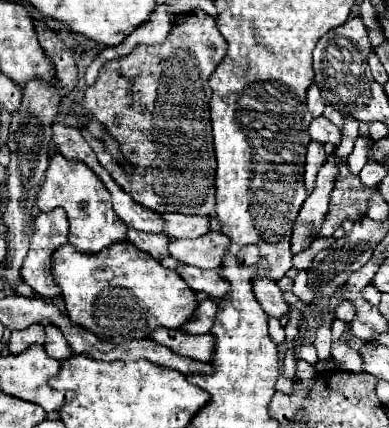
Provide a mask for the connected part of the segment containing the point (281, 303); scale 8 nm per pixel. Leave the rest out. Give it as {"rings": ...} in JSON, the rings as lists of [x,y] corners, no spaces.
{"rings":[[[255,277],[253,279],[253,293],[267,315],[273,315],[279,319],[281,315],[285,315],[289,311],[289,305],[285,303],[283,293],[275,281],[269,281],[265,277]]]}

